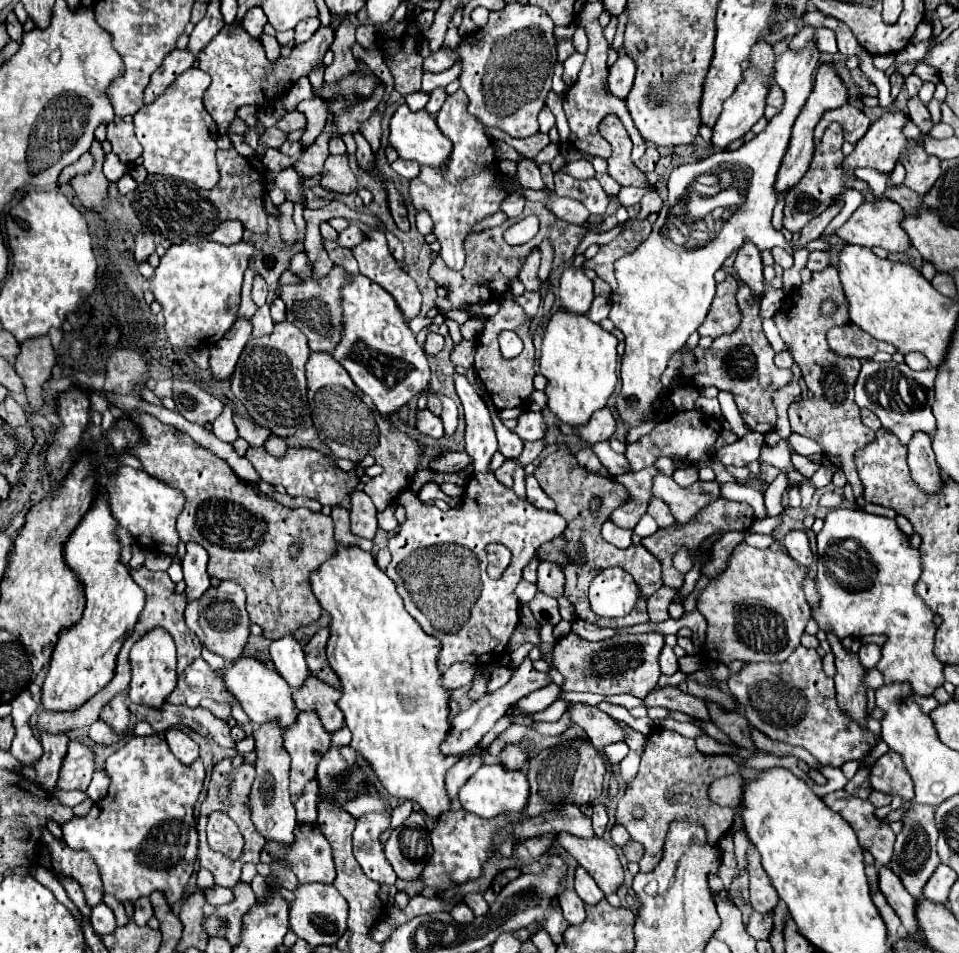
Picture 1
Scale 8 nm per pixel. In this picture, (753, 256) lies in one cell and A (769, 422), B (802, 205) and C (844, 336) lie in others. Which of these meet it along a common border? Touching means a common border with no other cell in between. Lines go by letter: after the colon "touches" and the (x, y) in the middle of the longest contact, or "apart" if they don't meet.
A: touches (750, 289)
B: apart
C: apart

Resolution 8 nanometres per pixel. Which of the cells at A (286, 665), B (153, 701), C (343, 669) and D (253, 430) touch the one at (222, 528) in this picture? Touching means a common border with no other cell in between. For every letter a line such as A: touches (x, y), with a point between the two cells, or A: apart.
A: touches (283, 636)
B: apart
C: touches (315, 571)
D: apart

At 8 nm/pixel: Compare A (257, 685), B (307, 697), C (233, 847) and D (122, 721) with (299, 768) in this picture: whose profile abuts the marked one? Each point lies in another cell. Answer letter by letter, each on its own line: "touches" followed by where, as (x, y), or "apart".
A: touches (295, 721)
B: touches (318, 718)
C: apart
D: apart

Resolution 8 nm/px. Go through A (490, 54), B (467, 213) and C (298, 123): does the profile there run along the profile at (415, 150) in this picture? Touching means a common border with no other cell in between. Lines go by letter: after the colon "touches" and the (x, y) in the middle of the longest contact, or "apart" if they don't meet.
A: apart
B: touches (448, 155)
C: apart

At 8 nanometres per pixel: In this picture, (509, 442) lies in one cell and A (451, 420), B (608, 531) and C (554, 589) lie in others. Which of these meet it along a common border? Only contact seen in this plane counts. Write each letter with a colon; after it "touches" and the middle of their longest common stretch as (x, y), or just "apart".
A: apart
B: apart
C: apart

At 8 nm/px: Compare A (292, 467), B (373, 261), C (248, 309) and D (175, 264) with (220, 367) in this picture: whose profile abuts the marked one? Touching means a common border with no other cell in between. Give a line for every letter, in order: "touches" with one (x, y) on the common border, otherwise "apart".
A: apart
B: apart
C: touches (244, 317)
D: touches (225, 333)

